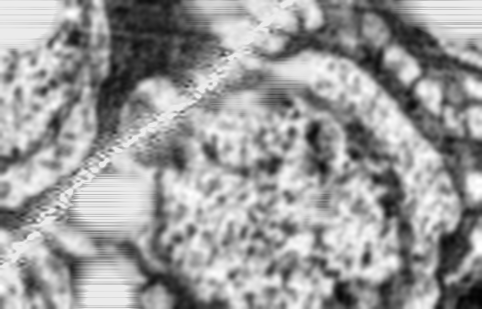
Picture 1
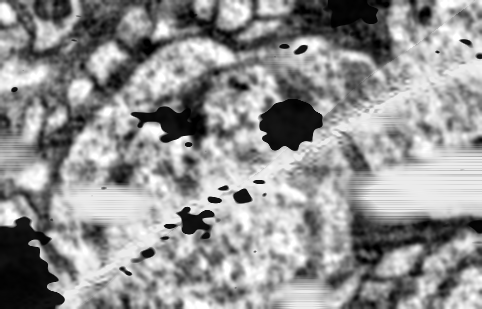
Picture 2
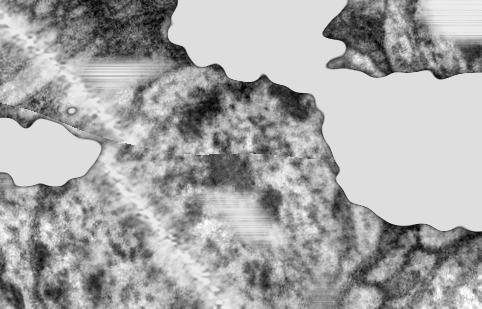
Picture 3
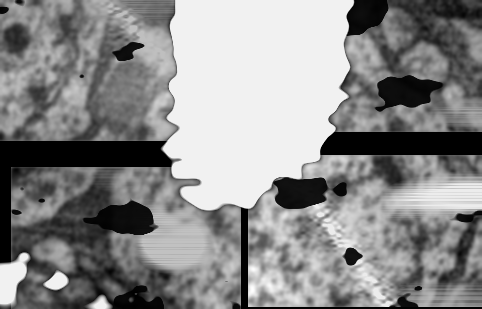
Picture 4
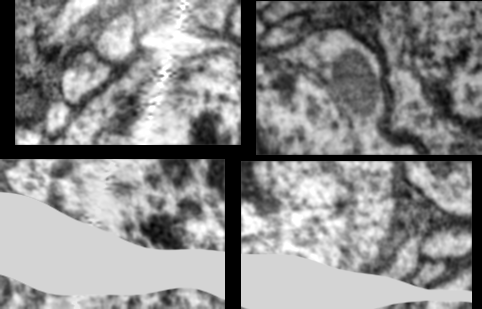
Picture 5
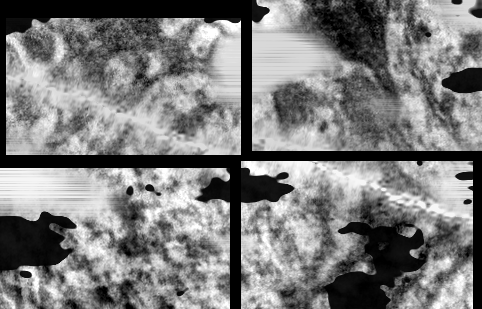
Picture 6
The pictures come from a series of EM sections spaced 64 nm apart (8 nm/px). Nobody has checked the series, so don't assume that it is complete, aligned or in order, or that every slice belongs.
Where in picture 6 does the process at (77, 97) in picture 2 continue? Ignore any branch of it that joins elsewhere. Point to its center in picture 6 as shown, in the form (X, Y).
(44, 126)

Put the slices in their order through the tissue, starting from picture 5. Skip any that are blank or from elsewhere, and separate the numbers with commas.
5, 3, 4, 6, 2, 1

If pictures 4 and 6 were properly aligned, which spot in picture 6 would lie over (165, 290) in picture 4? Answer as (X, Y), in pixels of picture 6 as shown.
(311, 273)

